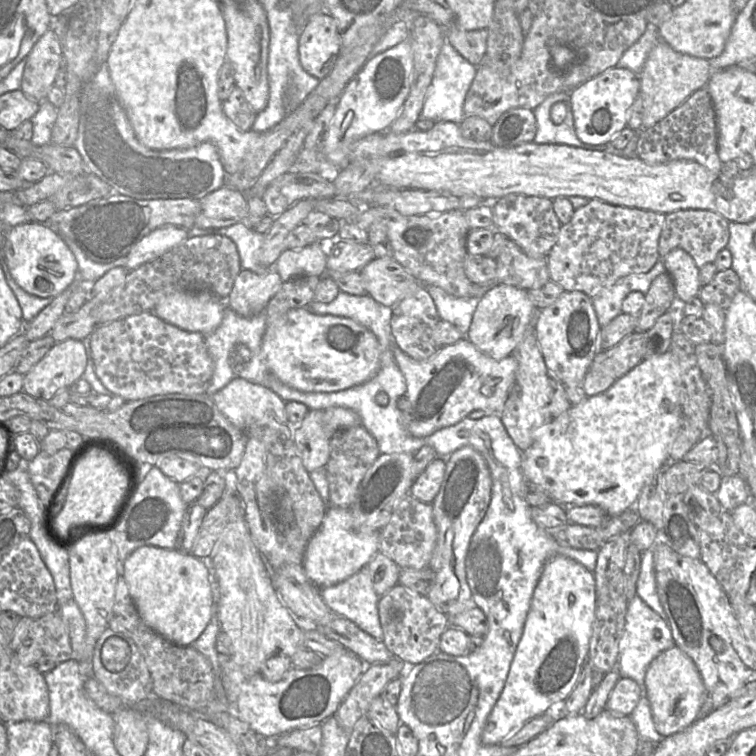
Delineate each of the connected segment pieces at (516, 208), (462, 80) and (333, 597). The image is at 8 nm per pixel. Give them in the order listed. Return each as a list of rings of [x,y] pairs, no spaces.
[[[507,194],[492,206],[494,229],[514,241],[531,258],[542,258],[557,241],[561,223],[553,209],[553,200],[542,196]]]
[[[445,42],[436,60],[435,71],[428,89],[421,117],[437,121],[450,121],[460,124],[464,118],[463,105],[466,94],[477,73],[477,67],[469,63],[454,47]]]
[[[366,567],[338,584],[321,588],[321,595],[335,614],[351,620],[360,629],[383,642],[378,611],[380,597],[373,589]]]

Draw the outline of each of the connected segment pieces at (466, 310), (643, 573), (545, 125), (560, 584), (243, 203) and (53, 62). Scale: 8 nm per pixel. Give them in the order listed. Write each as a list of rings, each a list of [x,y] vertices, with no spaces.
[[[424,285],[433,299],[440,319],[453,324],[465,336],[479,298],[458,298],[434,285]]]
[[[652,550],[640,551],[641,569],[636,583],[636,593],[665,622],[668,617],[660,603],[654,576],[654,560]]]
[[[557,92],[550,94],[540,105],[533,109],[537,131],[533,142],[539,144],[566,144],[587,150],[605,151],[611,142],[606,144],[592,145],[582,142],[576,135],[571,103],[565,120],[555,124],[550,118],[550,109],[556,102],[570,103],[570,92]]]
[[[555,555],[546,562],[546,564],[542,569],[542,573],[539,578],[539,581],[534,589],[530,609],[524,623],[522,636],[516,647],[516,651],[510,665],[510,669],[508,672],[508,676],[504,688],[497,702],[495,703],[491,713],[489,714],[486,724],[484,726],[484,730],[482,732],[482,738],[481,738],[482,743],[484,745],[498,745],[498,744],[500,745],[500,743],[505,738],[510,736],[516,729],[518,729],[528,720],[543,713],[546,713],[549,708],[550,710],[555,710],[555,708],[558,706],[558,704],[556,703],[562,703],[568,697],[568,695],[571,693],[571,691],[573,690],[576,684],[576,681],[584,667],[584,664],[586,664],[586,658],[588,656],[588,650],[589,650],[589,642],[592,633],[592,625],[595,617],[595,602],[596,602],[596,581],[593,572],[590,572],[583,565],[576,562],[575,560],[563,555]]]
[[[222,186],[199,201],[201,210],[194,227],[217,229],[244,221],[248,215],[247,199],[244,193]]]
[[[47,29],[25,58],[20,89],[33,98],[45,100],[61,65],[64,65],[61,40]]]

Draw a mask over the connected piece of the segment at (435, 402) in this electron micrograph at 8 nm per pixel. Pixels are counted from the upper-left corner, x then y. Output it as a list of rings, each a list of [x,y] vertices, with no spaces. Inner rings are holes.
[[[466,338],[441,346],[425,360],[414,360],[397,345],[394,359],[404,375],[409,407],[402,411],[403,425],[414,437],[425,437],[460,422],[474,410],[500,413],[515,383],[518,362],[513,355],[496,360],[481,352]]]

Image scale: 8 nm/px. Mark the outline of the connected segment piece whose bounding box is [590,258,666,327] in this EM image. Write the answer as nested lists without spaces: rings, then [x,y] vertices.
[[[661,258],[646,273],[630,274],[619,278],[613,285],[590,297],[601,327],[607,325],[622,313],[622,303],[630,292],[639,291],[646,294],[654,279],[666,272]]]

